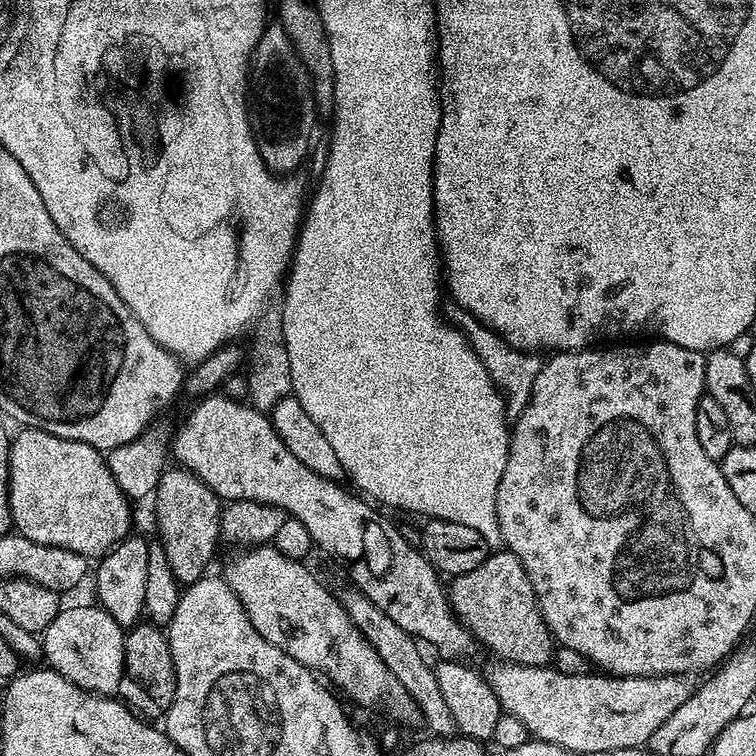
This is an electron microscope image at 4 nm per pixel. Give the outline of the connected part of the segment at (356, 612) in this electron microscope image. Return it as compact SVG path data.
M355 586L347 587L338 592L340 605L344 607L346 614L350 614L350 622L354 622L354 626L358 626L358 630L367 638L370 646L374 646L378 658L386 662L390 674L394 674L394 678L398 678L398 682L406 686L410 698L414 698L414 702L420 708L423 723L428 723L429 733L443 738L457 735L454 716L450 714L446 702L442 699L442 692L438 690L433 665L424 661L424 656L420 653L421 645L416 637L402 630L398 622L386 618L386 614L382 614L378 606L374 606L374 602L370 602L370 598L366 598L366 594L362 594Z

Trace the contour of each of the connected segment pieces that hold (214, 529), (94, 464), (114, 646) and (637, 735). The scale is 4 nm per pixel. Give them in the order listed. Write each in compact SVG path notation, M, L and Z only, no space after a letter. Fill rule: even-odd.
M172 466L161 474L154 493L155 500L158 542L162 550L166 550L166 558L179 584L193 584L205 575L204 563L215 552L216 540L221 539L222 501L187 466Z
M38 428L20 430L11 441L8 450L8 501L12 522L19 535L30 538L30 542L70 550L85 558L107 556L133 531L133 505L118 482L114 482L105 453L86 442L58 438Z
M95 603L92 604L76 604L73 608L61 607L60 613L54 618L54 622L42 633L42 656L45 661L48 659L47 667L51 671L56 672L62 678L66 678L74 686L92 692L95 696L112 698L121 691L126 675L124 667L126 632L125 629L118 626L118 622L114 622L114 618L110 618L110 614L106 614L104 608Z
M496 662L492 673L487 673L486 679L501 709L507 715L518 718L522 726L526 726L529 737L545 740L559 748L570 750L574 754L580 752L600 752L607 754L610 750L619 748L644 748L648 739L690 698L694 690L693 677L686 676L609 676L607 674L562 674L555 666L522 666Z

